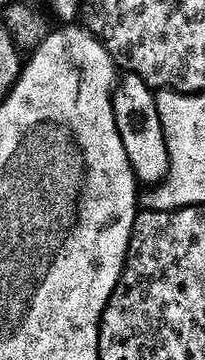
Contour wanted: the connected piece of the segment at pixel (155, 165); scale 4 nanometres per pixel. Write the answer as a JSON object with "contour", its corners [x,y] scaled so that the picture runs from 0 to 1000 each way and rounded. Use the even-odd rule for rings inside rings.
{"contour":[[[620,206],[610,217],[600,231],[590,222],[571,233],[546,264],[566,347],[585,381],[605,392],[605,414],[624,425],[624,447],[644,458],[654,483],[698,511],[751,514],[810,494],[829,464],[810,383],[790,369],[790,339],[771,325],[761,264],[683,214]]]}

